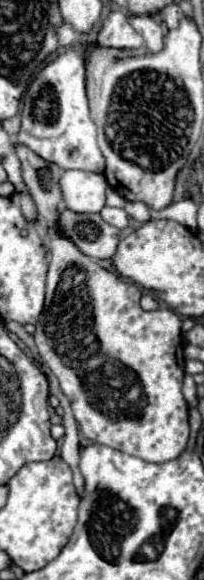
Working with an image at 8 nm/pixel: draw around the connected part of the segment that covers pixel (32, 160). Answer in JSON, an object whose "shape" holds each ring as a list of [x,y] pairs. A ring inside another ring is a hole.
{"shape":[[[16,146],[22,162],[22,176],[38,214],[48,224],[50,236],[50,268],[46,278],[46,306],[36,324],[34,340],[42,360],[56,374],[62,392],[72,402],[72,412],[86,440],[116,448],[146,462],[168,462],[184,452],[188,442],[188,404],[182,396],[184,352],[182,352],[182,320],[170,308],[144,312],[138,304],[142,292],[118,274],[106,270],[98,260],[82,254],[76,244],[60,232],[58,218],[66,210],[60,192],[62,168],[36,156],[30,148]]]}

